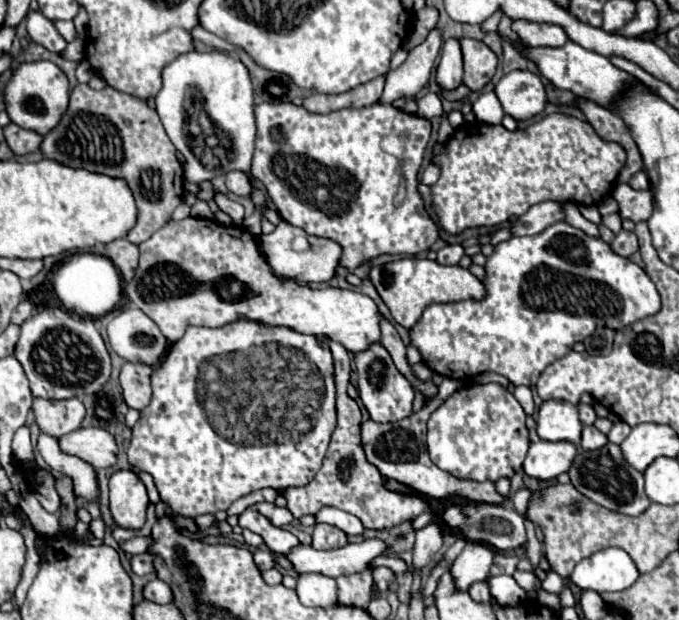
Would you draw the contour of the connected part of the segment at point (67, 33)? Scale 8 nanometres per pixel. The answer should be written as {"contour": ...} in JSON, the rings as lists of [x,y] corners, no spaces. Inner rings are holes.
{"contour":[[[55,21],[53,23],[57,27],[57,31],[61,33],[61,37],[69,43],[75,39],[75,27],[73,27],[73,21]]]}

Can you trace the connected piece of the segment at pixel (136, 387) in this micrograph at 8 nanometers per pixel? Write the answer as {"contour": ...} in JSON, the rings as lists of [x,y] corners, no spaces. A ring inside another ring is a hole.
{"contour":[[[125,363],[123,369],[121,369],[121,389],[123,389],[123,397],[125,397],[125,403],[131,407],[131,409],[145,409],[151,401],[151,383],[149,383],[149,377],[151,377],[153,369],[145,363]]]}

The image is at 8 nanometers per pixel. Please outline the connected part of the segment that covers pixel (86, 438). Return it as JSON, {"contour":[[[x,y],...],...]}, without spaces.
{"contour":[[[77,429],[71,431],[63,437],[57,439],[59,447],[63,453],[75,455],[83,461],[87,461],[89,465],[93,465],[95,469],[101,467],[111,467],[117,461],[117,445],[115,445],[115,437],[111,437],[111,433],[107,433],[105,429]]]}

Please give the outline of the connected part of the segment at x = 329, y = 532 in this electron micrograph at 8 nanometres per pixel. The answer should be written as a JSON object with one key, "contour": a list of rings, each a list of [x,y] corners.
{"contour":[[[329,523],[315,525],[315,531],[313,531],[315,549],[337,549],[343,545],[349,545],[349,539],[341,529],[337,529],[335,525],[329,525]]]}

